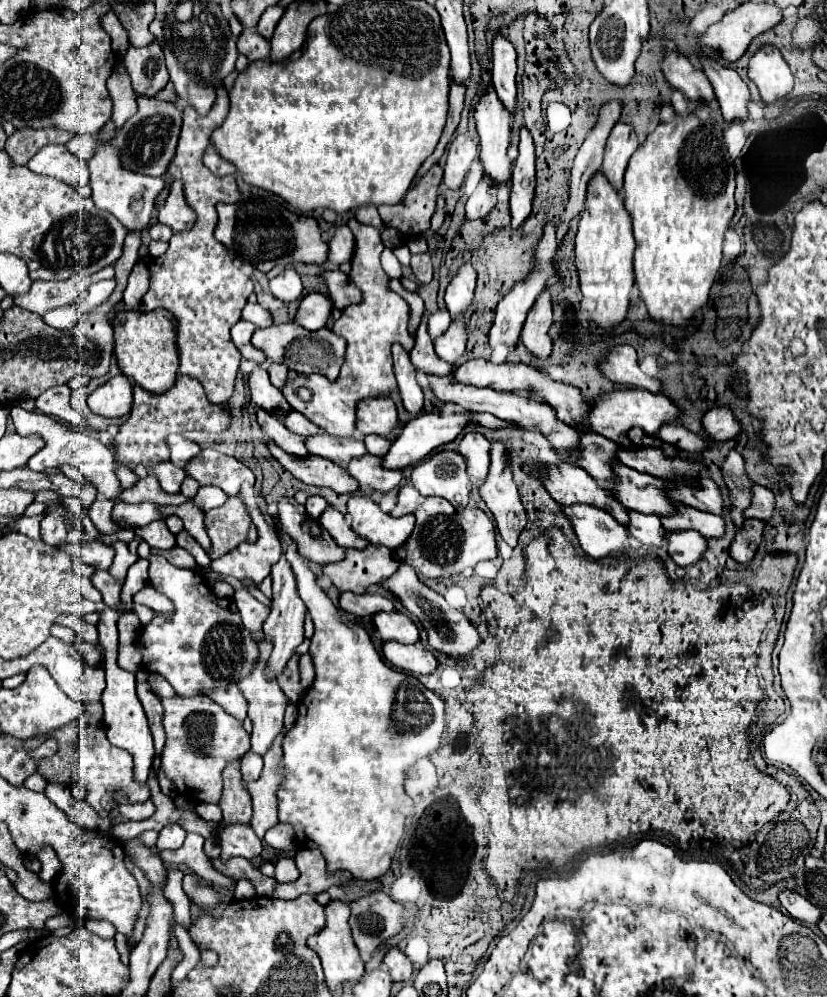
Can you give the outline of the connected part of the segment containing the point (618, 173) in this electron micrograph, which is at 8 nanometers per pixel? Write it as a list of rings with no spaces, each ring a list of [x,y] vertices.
[[[616,123],[604,149],[604,161],[602,161],[602,175],[614,185],[618,193],[622,193],[622,179],[626,165],[634,151],[638,149],[636,133],[626,123]]]

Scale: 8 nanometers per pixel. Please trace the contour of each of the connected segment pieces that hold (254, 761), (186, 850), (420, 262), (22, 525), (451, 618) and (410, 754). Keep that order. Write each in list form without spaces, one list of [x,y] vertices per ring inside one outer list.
[[[250,751],[242,757],[240,761],[240,771],[242,771],[242,779],[244,781],[256,781],[262,773],[262,757],[254,757],[250,755]]]
[[[187,833],[185,841],[176,851],[160,851],[158,857],[162,859],[162,863],[168,867],[178,867],[178,865],[186,865],[190,869],[194,869],[194,873],[198,873],[202,879],[210,881],[212,885],[216,887],[222,887],[222,889],[232,889],[234,885],[234,879],[226,877],[224,873],[220,873],[210,857],[202,851],[202,845],[204,845],[204,837],[198,835],[198,833]]]
[[[424,253],[424,255],[412,255],[412,271],[416,275],[416,279],[420,283],[430,283],[432,281],[432,261],[430,261],[430,255]]]
[[[44,513],[42,515],[36,515],[36,517],[22,515],[10,527],[12,527],[12,531],[16,529],[16,531],[20,531],[24,535],[30,535],[30,539],[40,539],[40,521],[42,521],[42,517],[44,517]]]
[[[402,563],[402,565],[398,567],[398,571],[396,571],[390,579],[384,581],[384,587],[386,587],[388,591],[392,591],[392,593],[404,603],[404,607],[406,607],[414,617],[418,617],[418,621],[422,623],[422,627],[424,627],[426,633],[428,633],[430,651],[440,651],[440,653],[446,653],[448,657],[460,661],[460,659],[464,659],[466,655],[470,655],[470,653],[478,647],[478,643],[480,643],[480,633],[478,633],[478,629],[470,623],[470,619],[468,619],[462,611],[450,607],[442,595],[438,595],[436,591],[432,591],[430,587],[426,587],[426,585],[416,577],[416,573],[414,573],[414,569],[412,569],[410,565]]]
[[[286,537],[286,543],[288,543],[288,549],[286,549],[286,559],[290,561],[292,569],[294,569],[294,575],[296,575],[296,581],[298,581],[298,593],[302,597],[302,601],[306,603],[308,607],[308,613],[314,621],[314,635],[312,635],[312,645],[310,645],[310,655],[314,659],[314,669],[316,669],[316,679],[314,683],[308,687],[306,695],[302,697],[302,701],[298,703],[298,719],[296,719],[296,725],[286,733],[284,741],[282,741],[282,749],[284,749],[284,769],[286,769],[286,775],[284,775],[284,781],[278,789],[278,817],[280,817],[280,823],[288,823],[292,825],[294,833],[296,833],[296,841],[300,847],[316,847],[322,851],[324,859],[326,859],[326,871],[328,873],[336,873],[336,871],[350,871],[356,879],[362,879],[362,881],[374,881],[378,877],[382,877],[386,871],[390,871],[392,867],[392,861],[394,861],[394,855],[396,855],[396,849],[400,845],[400,839],[402,839],[402,833],[404,833],[404,827],[406,827],[406,809],[414,807],[414,801],[406,795],[404,791],[404,781],[406,781],[406,771],[416,765],[416,761],[420,759],[428,759],[434,751],[440,749],[442,745],[442,737],[444,737],[444,731],[446,731],[446,713],[444,713],[444,703],[440,697],[436,697],[432,691],[428,691],[416,677],[408,675],[408,673],[402,673],[402,671],[396,671],[392,667],[388,667],[382,657],[378,655],[378,651],[374,649],[372,641],[370,641],[370,635],[360,627],[360,625],[354,625],[354,623],[348,623],[344,617],[342,617],[342,611],[326,597],[326,593],[316,585],[316,575],[308,569],[308,563],[306,559],[298,557],[298,553],[294,551],[294,543],[290,541],[290,537]]]

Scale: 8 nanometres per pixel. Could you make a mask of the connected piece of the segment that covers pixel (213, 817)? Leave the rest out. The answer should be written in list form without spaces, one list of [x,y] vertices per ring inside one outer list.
[[[198,803],[198,805],[196,805],[196,813],[198,813],[204,821],[214,821],[214,823],[220,823],[220,821],[222,821],[220,807],[218,807],[218,805],[212,805],[212,803]]]

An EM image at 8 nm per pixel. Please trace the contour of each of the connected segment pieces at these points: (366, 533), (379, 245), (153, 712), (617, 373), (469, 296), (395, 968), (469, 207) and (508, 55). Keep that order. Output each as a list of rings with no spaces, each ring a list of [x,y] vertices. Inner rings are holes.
[[[352,495],[348,499],[348,515],[352,519],[354,533],[368,539],[370,543],[388,545],[390,549],[402,545],[414,529],[414,515],[396,519],[388,513],[382,513],[378,503],[364,495]]]
[[[350,219],[348,227],[356,239],[350,281],[362,291],[362,301],[348,305],[332,327],[336,335],[346,339],[346,357],[340,375],[330,381],[322,373],[306,375],[288,371],[288,381],[282,387],[282,393],[292,409],[298,409],[308,421],[334,437],[352,437],[356,429],[356,407],[362,399],[386,397],[392,389],[396,389],[390,347],[400,343],[406,351],[410,351],[414,345],[414,337],[408,331],[410,305],[388,287],[390,277],[380,265],[380,253],[384,249],[380,231],[376,227],[358,223],[356,219]],[[298,395],[312,395],[312,399],[302,401]]]
[[[138,681],[136,685],[136,693],[138,693],[138,699],[142,701],[142,707],[146,711],[146,717],[148,717],[148,723],[150,723],[150,731],[152,731],[152,737],[154,737],[154,749],[156,749],[156,757],[162,753],[164,749],[164,743],[166,743],[166,731],[164,731],[164,709],[162,709],[162,703],[160,703],[160,697],[156,693],[152,693],[152,689],[148,687],[146,681]]]
[[[632,345],[612,347],[610,353],[600,361],[600,371],[614,383],[642,387],[650,393],[662,393],[662,381],[640,371],[636,349]]]
[[[466,263],[456,277],[450,281],[446,289],[446,307],[450,311],[450,317],[456,321],[464,315],[464,311],[472,305],[474,299],[474,287],[476,287],[476,271],[470,263]]]
[[[390,947],[390,951],[384,957],[384,963],[390,967],[392,981],[410,981],[412,979],[414,967],[398,947]]]
[[[482,177],[476,191],[466,201],[466,219],[468,221],[480,221],[492,211],[494,205],[490,205],[488,193],[490,193],[490,181],[486,181],[486,177]]]
[[[496,35],[492,43],[492,85],[502,105],[514,115],[516,111],[516,51],[510,41]]]

